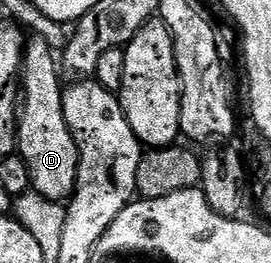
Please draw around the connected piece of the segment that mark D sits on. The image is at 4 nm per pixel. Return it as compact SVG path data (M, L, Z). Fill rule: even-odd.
M28 38L21 68L21 102L17 107L17 154L29 169L31 186L46 199L70 200L79 180L79 150L63 112L64 84L59 83L57 55L43 39Z

